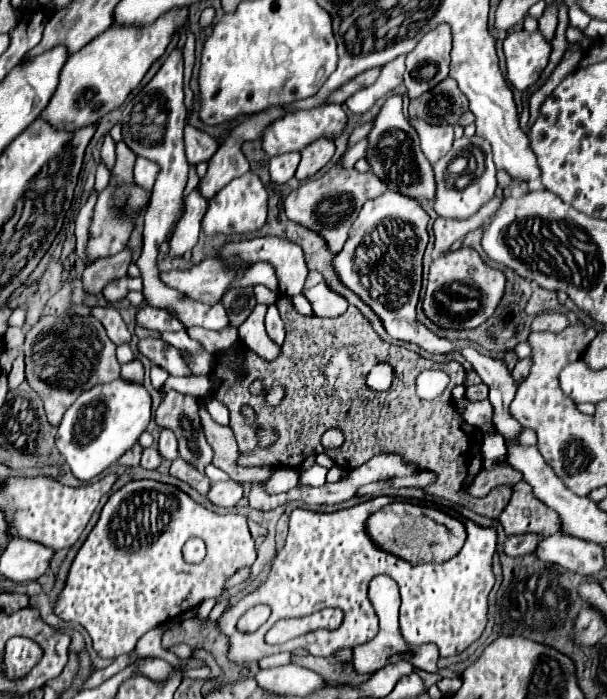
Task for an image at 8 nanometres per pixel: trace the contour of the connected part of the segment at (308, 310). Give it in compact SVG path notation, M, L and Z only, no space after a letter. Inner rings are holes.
M302 294L292 297L292 304L301 314L308 316L314 314L314 310L312 310L312 302Z

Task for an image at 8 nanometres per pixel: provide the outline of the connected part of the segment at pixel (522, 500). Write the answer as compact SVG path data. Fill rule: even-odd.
M524 480L512 488L512 498L500 514L500 522L506 534L538 532L542 536L550 536L554 532L560 532L558 512L546 508L546 504L534 498L530 484Z

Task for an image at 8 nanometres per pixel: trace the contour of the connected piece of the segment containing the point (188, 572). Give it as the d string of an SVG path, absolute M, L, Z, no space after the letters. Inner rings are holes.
M134 480L128 482L124 488L116 490L102 508L98 524L92 528L84 546L80 548L80 552L72 562L68 574L68 590L62 590L56 604L56 614L66 622L80 622L86 630L90 630L92 646L102 658L116 658L120 654L130 654L136 646L136 638L140 638L154 626L178 618L180 614L184 614L184 610L194 610L208 598L220 598L226 592L224 588L226 580L240 566L252 564L252 560L254 560L254 540L250 536L244 514L238 512L216 514L214 510L204 508L202 504L194 502L186 492L170 484L156 480ZM192 536L200 536L208 546L208 558L204 558L200 564L186 564L182 558L182 546Z

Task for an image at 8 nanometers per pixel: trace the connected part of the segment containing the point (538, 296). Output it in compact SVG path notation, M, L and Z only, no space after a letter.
M536 288L528 300L528 306L526 306L526 312L528 314L540 314L540 312L546 312L546 310L556 310L558 308L558 298L556 298L556 292L548 292L548 290L542 290L542 288Z

